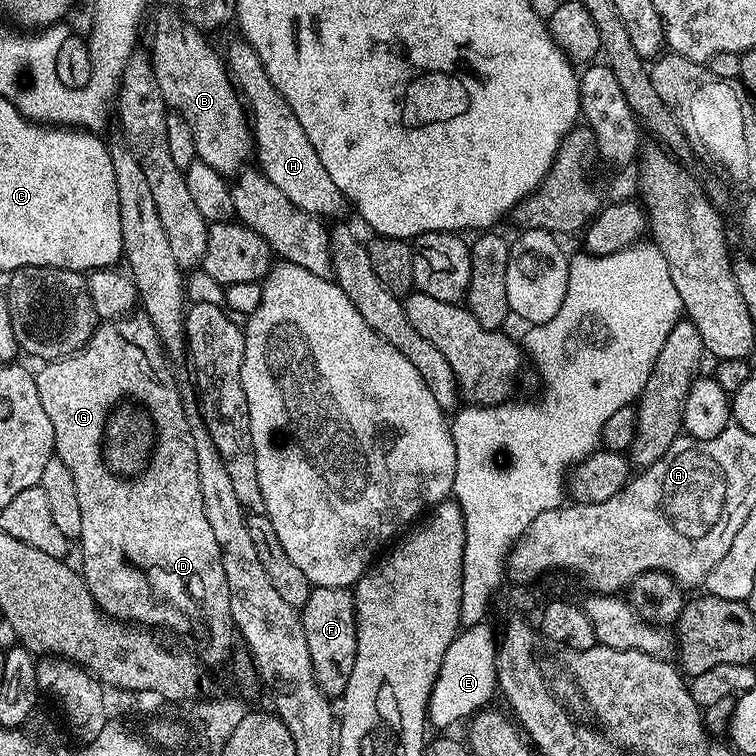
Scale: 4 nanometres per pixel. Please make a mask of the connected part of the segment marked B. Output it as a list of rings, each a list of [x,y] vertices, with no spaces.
[[[162,9],[156,16],[156,33],[152,36],[152,70],[154,78],[158,78],[158,90],[162,90],[164,103],[179,116],[186,118],[186,122],[190,122],[190,131],[194,133],[194,146],[199,160],[206,162],[206,166],[218,170],[220,176],[232,178],[247,165],[244,164],[247,160],[253,159],[252,125],[244,101],[235,83],[230,79],[225,57],[218,56],[204,40],[207,40],[205,33],[184,19],[179,11]]]

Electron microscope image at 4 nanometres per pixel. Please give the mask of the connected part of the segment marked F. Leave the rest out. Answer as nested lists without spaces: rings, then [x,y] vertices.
[[[313,587],[300,612],[302,630],[306,630],[306,646],[310,650],[310,666],[314,666],[314,678],[318,686],[329,698],[340,698],[353,673],[355,651],[358,647],[358,634],[355,622],[355,598],[352,588]]]

